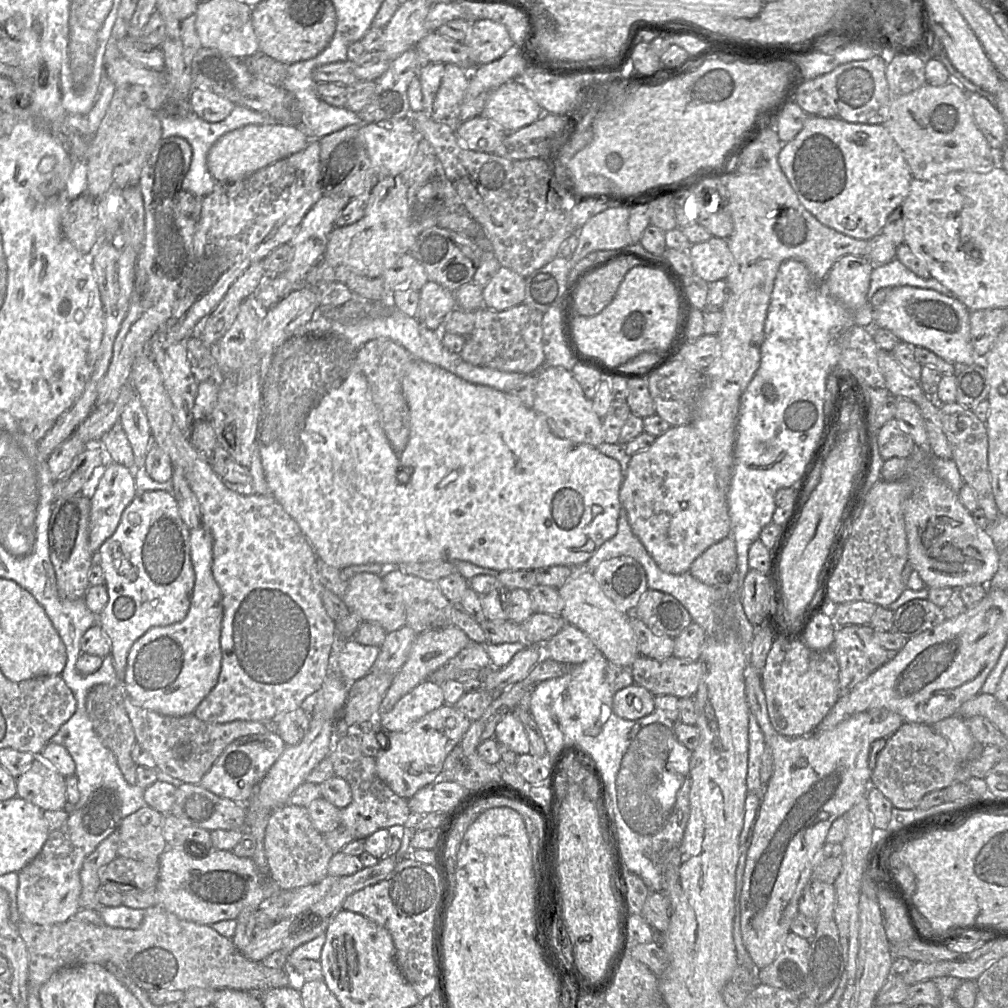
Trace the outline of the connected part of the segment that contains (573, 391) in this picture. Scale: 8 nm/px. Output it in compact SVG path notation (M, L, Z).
M543 365L538 370L532 408L545 416L552 433L557 437L595 447L604 442L602 418L593 410L592 400L585 396L572 372L564 367Z

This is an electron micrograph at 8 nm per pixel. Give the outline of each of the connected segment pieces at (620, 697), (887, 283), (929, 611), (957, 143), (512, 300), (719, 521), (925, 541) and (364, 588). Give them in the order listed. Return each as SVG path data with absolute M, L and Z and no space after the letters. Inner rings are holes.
M633 683L615 693L612 707L620 718L638 720L655 711L655 696Z
M895 258L891 262L872 270L867 298L871 303L872 296L879 289L897 286L914 286L932 289L944 295L952 295L951 291L937 279L933 277L921 278Z
M928 599L911 600L893 612L891 632L911 639L945 621L942 608Z
M926 83L909 94L892 97L887 119L881 125L889 131L901 148L913 178L929 180L953 171L987 173L995 167L1002 167L1001 151L991 148L977 127L967 101L967 92L960 85L932 86Z
M501 266L483 288L484 307L494 311L503 311L522 304L525 298L525 278Z
M692 424L670 426L648 448L630 456L619 498L626 509L632 532L658 567L666 573L689 572L695 559L709 547L731 535L727 496L718 487L709 442Z
M933 472L929 474L925 482L918 486L914 490L912 495L906 500L903 508L903 515L908 544L908 562L912 565L913 570L919 574L919 576L925 583L925 588L961 589L963 587L971 585L987 585L996 574L999 568L1000 557L992 538L986 533L986 531L982 530L976 525L973 520L972 513L969 512L961 503L959 494L954 492L943 480L941 480Z
M358 573L347 581L346 587L342 601L364 621L378 623L387 633L406 625L403 601L386 590L380 575Z

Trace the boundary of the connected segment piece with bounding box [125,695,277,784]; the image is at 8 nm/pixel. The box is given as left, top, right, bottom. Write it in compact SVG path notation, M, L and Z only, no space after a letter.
M125 696L125 707L132 723L136 742L151 754L156 762L156 767L173 778L183 783L199 784L203 776L223 753L225 748L236 739L248 735L265 735L276 733L277 724L273 720L244 721L235 720L228 723L209 723L200 720L194 714L185 716L167 716L138 706L132 698Z

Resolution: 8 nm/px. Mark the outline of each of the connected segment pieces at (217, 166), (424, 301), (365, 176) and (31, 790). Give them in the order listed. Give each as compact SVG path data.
M274 123L247 125L221 136L210 148L207 166L219 184L236 182L256 171L303 150L309 137L298 127Z
M428 281L419 293L417 320L432 331L441 331L447 316L456 308L454 293L432 281Z
M361 124L349 125L319 139L320 186L323 196L344 196L354 198L368 194L381 178L373 166L366 149Z
M41 755L16 779L17 796L46 810L61 810L67 803L66 778Z

